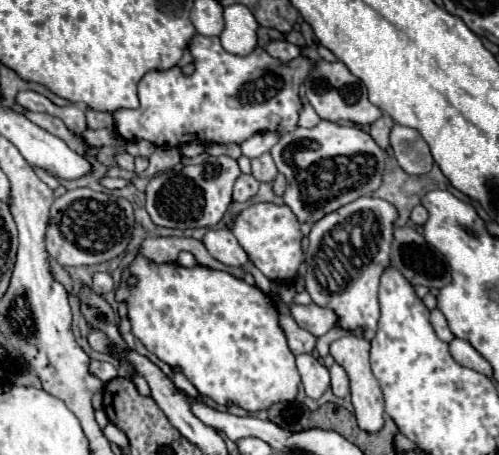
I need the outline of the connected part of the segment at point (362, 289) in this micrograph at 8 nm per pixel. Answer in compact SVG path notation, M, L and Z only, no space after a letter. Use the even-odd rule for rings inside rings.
M359 197L319 219L309 233L305 289L313 303L329 307L339 315L345 329L363 327L365 339L373 339L379 321L377 289L385 269L391 267L391 243L397 209L377 197Z

